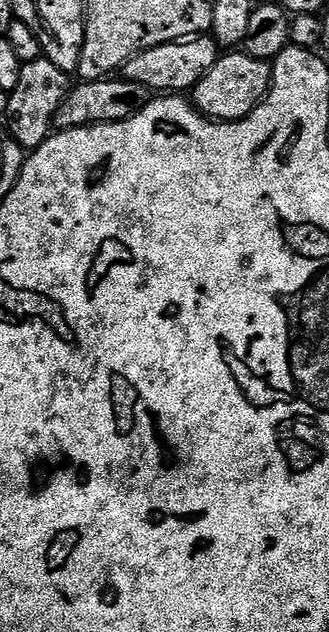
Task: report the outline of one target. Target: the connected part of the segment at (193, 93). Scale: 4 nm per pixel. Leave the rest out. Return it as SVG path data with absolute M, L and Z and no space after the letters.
M243 51L225 52L190 91L190 100L199 113L213 121L241 121L249 117L268 95L272 65Z

